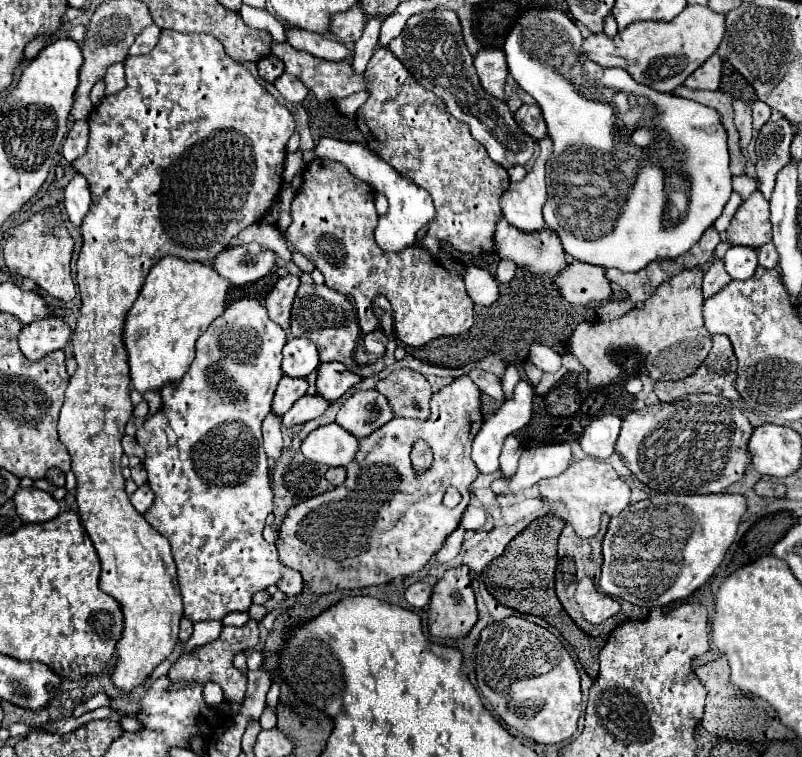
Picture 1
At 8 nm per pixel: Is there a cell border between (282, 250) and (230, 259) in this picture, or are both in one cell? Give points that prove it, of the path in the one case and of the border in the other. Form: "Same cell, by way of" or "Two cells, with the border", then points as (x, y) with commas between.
Two cells, with the border (236, 243), (259, 243), (265, 245), (266, 247), (269, 247), (270, 249), (273, 249), (277, 253), (277, 255)

